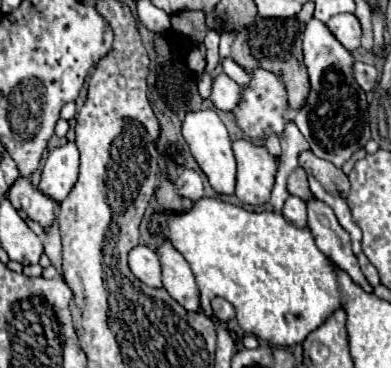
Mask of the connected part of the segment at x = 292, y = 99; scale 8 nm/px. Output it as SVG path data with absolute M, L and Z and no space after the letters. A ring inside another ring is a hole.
M257 16L251 26L237 30L235 42L231 46L231 58L245 70L261 66L279 74L279 78L287 86L289 106L297 110L303 106L303 100L307 98L307 92L309 92L309 80L307 80L303 56L301 56L301 24L297 22L297 18L259 18Z

